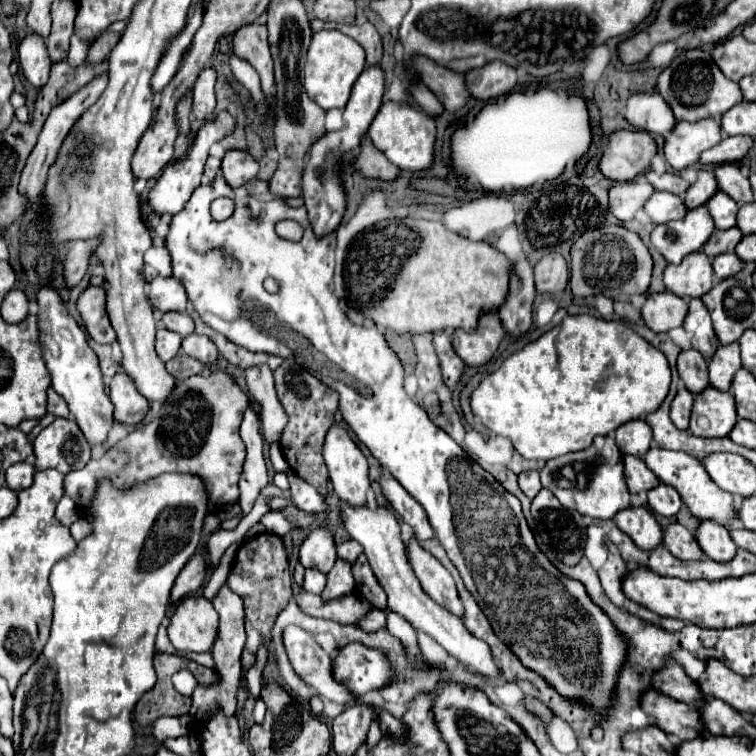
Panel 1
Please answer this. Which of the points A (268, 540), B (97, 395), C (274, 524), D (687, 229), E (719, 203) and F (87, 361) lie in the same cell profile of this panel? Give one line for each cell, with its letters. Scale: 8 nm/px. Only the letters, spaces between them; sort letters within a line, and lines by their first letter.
A
B F
C
D
E

